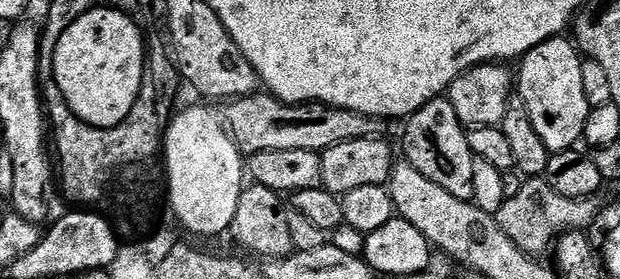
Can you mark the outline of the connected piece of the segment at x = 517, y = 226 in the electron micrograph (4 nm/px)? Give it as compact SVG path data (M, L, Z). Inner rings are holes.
M529 177L524 180L525 184L517 192L506 198L504 205L499 209L496 221L499 229L511 237L511 241L524 255L534 257L545 257L541 255L550 254L551 248L556 244L558 238L566 231L579 231L592 228L597 222L598 215L602 214L602 204L597 204L596 198L572 199L563 197L551 189L544 178Z

